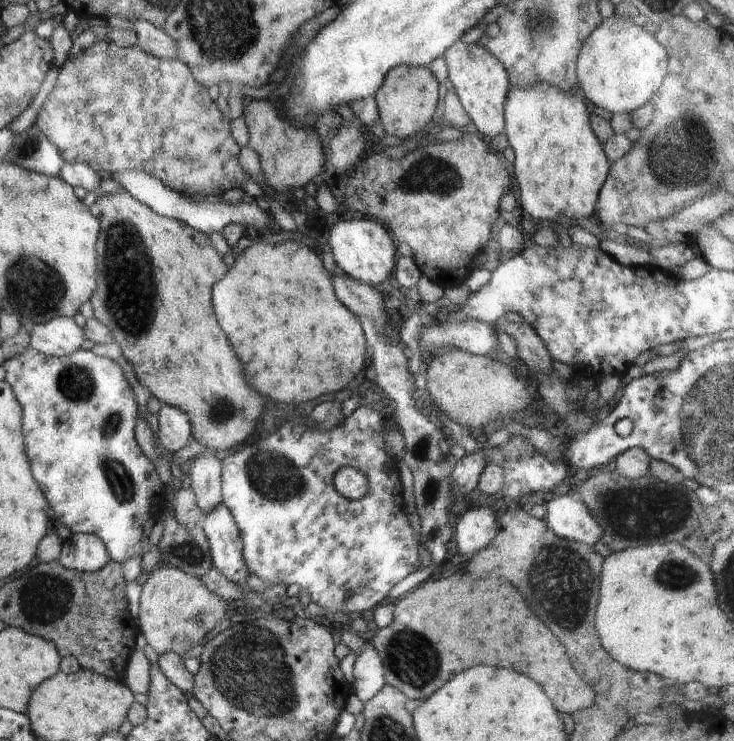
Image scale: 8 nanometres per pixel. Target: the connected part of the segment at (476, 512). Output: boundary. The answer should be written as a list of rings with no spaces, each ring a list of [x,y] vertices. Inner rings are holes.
[[[476,506],[453,522],[452,547],[462,554],[474,554],[490,544],[497,533],[497,518],[488,506]]]

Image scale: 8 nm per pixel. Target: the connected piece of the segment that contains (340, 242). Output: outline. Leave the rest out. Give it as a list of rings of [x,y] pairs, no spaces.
[[[370,218],[338,220],[329,230],[328,241],[338,268],[357,281],[375,285],[387,280],[395,269],[397,242],[390,238],[385,226],[378,220]]]

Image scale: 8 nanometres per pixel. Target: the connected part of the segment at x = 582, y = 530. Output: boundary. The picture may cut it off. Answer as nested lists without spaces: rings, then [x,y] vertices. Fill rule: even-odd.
[[[564,493],[546,503],[543,519],[556,536],[588,546],[599,541],[603,527],[578,497]]]

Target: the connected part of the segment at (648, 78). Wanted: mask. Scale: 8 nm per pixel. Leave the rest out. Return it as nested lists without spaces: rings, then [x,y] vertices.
[[[612,15],[603,19],[586,37],[577,56],[577,76],[584,92],[583,97],[592,109],[599,106],[613,114],[630,114],[633,110],[652,102],[656,90],[664,82],[668,65],[666,49],[656,40],[655,35],[636,25],[629,16]]]

